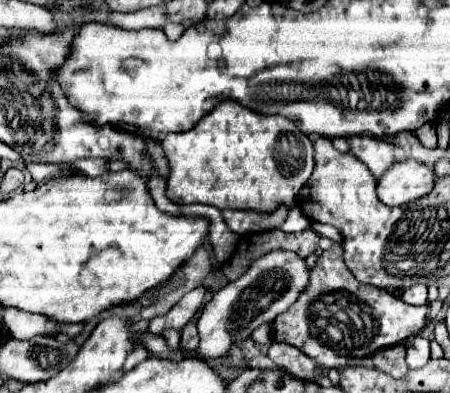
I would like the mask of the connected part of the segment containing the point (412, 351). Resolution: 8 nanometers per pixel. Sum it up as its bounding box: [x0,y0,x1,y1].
[407,337,429,369]

